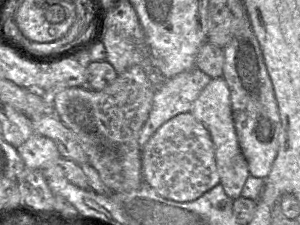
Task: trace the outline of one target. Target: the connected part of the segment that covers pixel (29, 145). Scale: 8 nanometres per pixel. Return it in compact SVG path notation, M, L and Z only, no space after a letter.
M33 134L17 149L28 169L40 169L61 157L56 144L49 138Z

